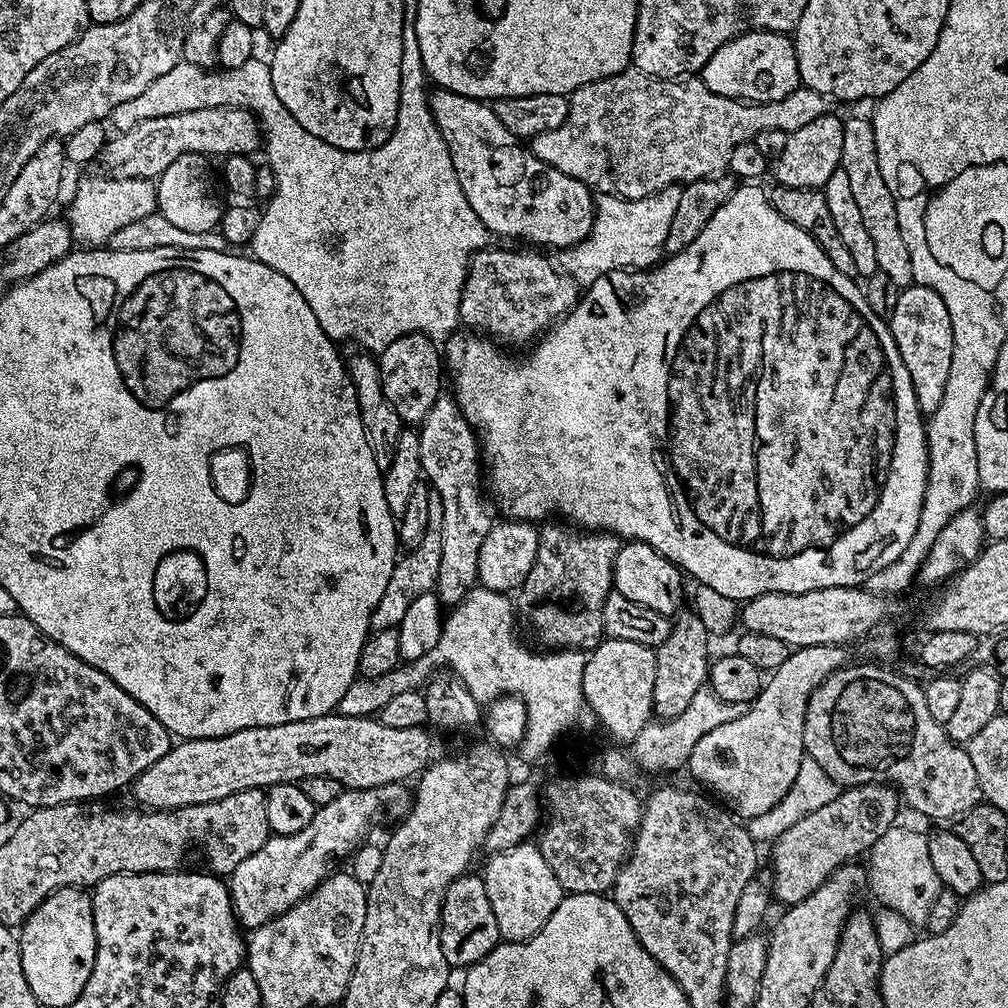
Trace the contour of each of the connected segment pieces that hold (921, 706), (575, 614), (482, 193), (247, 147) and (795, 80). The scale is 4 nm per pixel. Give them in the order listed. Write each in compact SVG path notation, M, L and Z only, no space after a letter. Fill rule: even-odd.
M872 664L845 666L830 672L814 690L806 706L804 751L837 785L892 785L898 789L901 801L907 807L909 804L918 815L929 816L932 820L955 821L982 800L974 762L970 762L968 751L949 738L943 724L934 722L926 707L923 687L919 683L916 685L915 679L896 672L875 668Z
M545 523L539 529L540 545L530 574L520 583L514 604L518 616L532 627L541 645L552 650L575 648L591 650L604 636L602 606L612 586L612 562L617 541L600 530L580 530Z
M433 87L428 97L428 108L450 150L450 162L462 186L462 194L466 194L466 202L470 202L470 210L478 214L493 237L513 236L516 240L529 240L532 246L545 244L551 250L559 250L573 248L590 235L596 217L593 189L578 178L570 178L570 174L562 174L562 170L554 170L554 166L542 162L542 158L526 147L521 137L510 134L510 130L498 122L498 114L494 114L485 101Z
M210 106L206 110L186 110L182 114L166 114L140 120L138 126L113 135L100 151L98 164L113 180L155 181L182 154L198 154L209 158L246 156L262 148L260 125L245 108Z
M744 32L736 36L730 42L726 42L726 46L718 46L718 50L714 50L714 58L706 62L706 66L698 76L706 87L714 90L714 94L722 94L735 100L747 100L750 104L778 102L786 98L786 94L801 87L798 54L793 37L782 32Z

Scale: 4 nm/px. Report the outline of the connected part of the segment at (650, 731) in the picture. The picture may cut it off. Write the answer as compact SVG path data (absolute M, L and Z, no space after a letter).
M699 688L694 698L690 698L690 706L686 706L682 714L669 720L653 718L646 726L642 726L642 730L638 730L638 734L630 742L632 756L644 772L672 772L675 768L683 769L694 746L698 746L698 738L702 738L702 734L710 734L710 730L715 730L717 726L738 718L741 711L741 705L722 702L722 698L715 696L711 688Z

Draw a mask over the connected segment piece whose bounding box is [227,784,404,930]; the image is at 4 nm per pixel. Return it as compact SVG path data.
M387 784L381 788L342 790L334 802L317 808L314 818L298 834L269 835L262 850L250 854L246 862L238 862L227 881L237 921L248 930L260 928L293 908L329 876L328 860L354 851L367 838L372 823L383 814L384 808L403 802L402 789L400 784Z

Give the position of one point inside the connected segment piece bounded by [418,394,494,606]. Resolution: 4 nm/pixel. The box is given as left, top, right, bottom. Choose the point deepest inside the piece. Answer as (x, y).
(450, 455)

